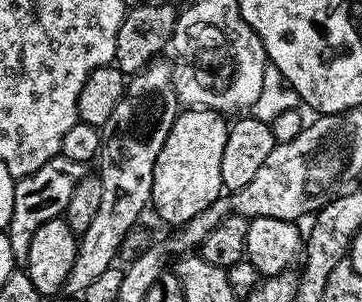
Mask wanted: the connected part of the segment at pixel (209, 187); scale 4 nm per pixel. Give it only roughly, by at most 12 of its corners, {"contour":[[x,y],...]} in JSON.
{"contour":[[179,112],[154,165],[169,228],[215,208],[230,123]]}

